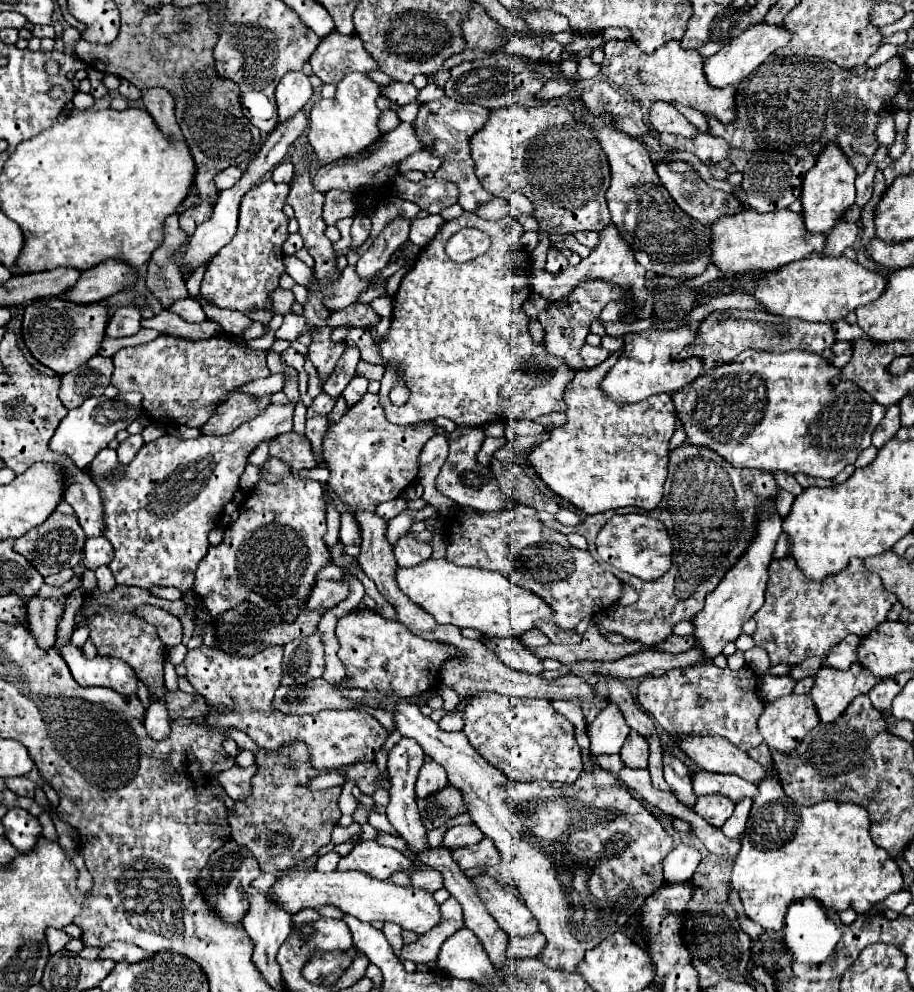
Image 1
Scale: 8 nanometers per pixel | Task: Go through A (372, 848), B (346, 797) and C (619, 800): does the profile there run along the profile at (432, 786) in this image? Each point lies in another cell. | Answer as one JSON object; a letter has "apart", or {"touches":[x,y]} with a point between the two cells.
{"A":"apart","B":"apart","C":{"touches":[441,766]}}

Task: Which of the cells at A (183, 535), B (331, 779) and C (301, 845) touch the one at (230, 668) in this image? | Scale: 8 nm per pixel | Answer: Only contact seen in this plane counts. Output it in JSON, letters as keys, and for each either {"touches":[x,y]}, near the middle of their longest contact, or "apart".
{"A":"apart","B":{"touches":[330,769]},"C":{"touches":[290,744]}}

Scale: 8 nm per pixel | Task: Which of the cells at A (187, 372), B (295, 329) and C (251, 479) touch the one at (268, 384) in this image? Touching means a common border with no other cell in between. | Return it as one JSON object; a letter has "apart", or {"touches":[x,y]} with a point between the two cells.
{"A":{"touches":[254,380]},"B":"apart","C":"apart"}

